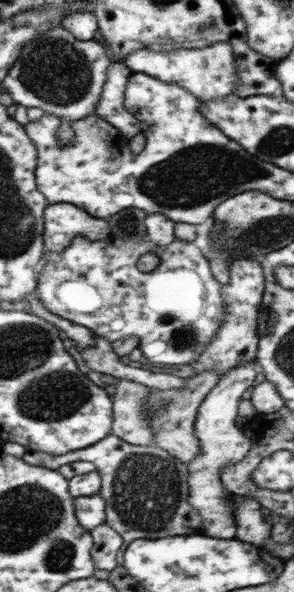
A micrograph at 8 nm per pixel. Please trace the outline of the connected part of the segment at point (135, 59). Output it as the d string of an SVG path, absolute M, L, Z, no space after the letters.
M214 43L200 49L180 49L171 52L140 49L127 54L121 63L131 73L140 72L166 84L177 84L200 101L216 100L228 96L238 82L231 48L228 43Z

